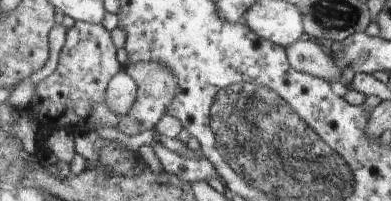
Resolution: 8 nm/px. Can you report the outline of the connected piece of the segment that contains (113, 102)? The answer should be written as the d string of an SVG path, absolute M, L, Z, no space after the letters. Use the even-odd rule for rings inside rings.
M126 70L120 71L108 85L107 102L116 113L128 114L138 98L138 83Z

